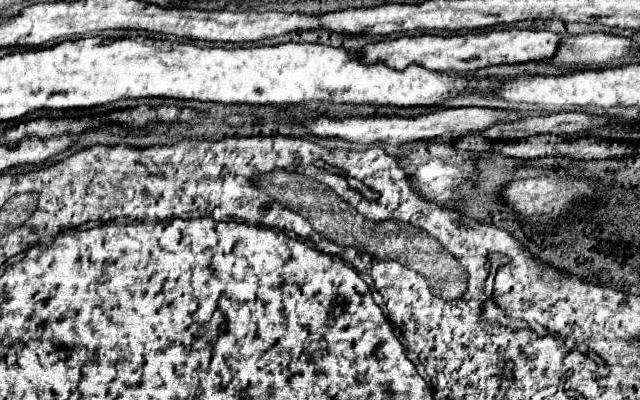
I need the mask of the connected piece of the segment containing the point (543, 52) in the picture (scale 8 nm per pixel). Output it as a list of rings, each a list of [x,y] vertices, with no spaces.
[[[487,31],[487,33],[467,33],[467,35],[415,35],[415,37],[397,37],[385,39],[379,43],[365,45],[359,49],[359,61],[363,65],[375,65],[375,61],[383,61],[383,65],[391,65],[391,69],[407,69],[407,65],[423,65],[431,71],[475,71],[487,65],[501,63],[527,63],[541,61],[553,57],[561,35],[551,31]]]

